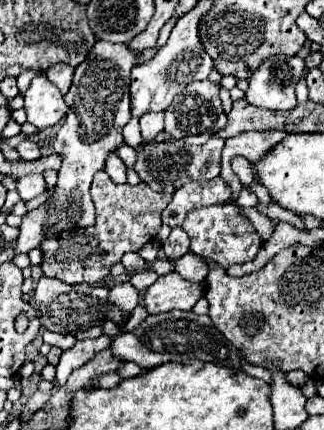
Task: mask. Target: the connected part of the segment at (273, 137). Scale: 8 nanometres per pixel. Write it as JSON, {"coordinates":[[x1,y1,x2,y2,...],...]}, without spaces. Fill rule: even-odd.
{"coordinates":[[259,130,259,132,243,132,243,134,237,134,237,136,225,140,225,148,223,148,221,153,222,170,220,176,232,190,232,195,225,204,235,204,243,188,243,185,234,175,230,166,233,156,243,156,249,162,255,162,269,148,279,144,285,136,287,136,287,132,283,132,283,130]]}

